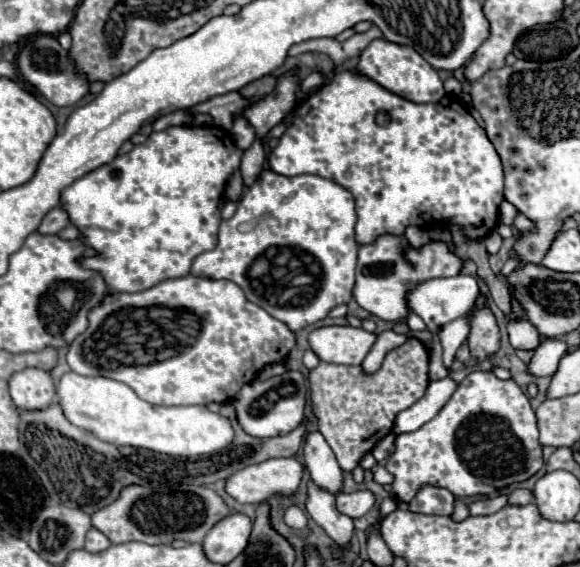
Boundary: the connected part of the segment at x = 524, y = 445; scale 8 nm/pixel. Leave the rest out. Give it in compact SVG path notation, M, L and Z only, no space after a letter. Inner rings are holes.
M475 371L475 375L467 375L455 389L455 393L451 395L451 399L445 403L445 407L431 419L427 421L421 429L413 431L413 433L403 433L403 435L397 435L395 439L395 451L393 455L389 457L387 461L387 471L393 473L395 481L393 481L393 495L401 501L411 501L415 497L415 493L423 487L423 485L437 485L437 487L445 487L449 489L455 497L471 497L471 495L489 495L493 493L495 489L503 489L511 483L519 483L519 481L525 481L529 479L531 475L535 475L541 467L543 467L543 453L541 453L541 445L539 445L539 429L537 429L537 419L535 419L535 413L529 405L529 399L525 397L525 393L515 385L513 379L499 379L491 373L483 373L483 371Z

